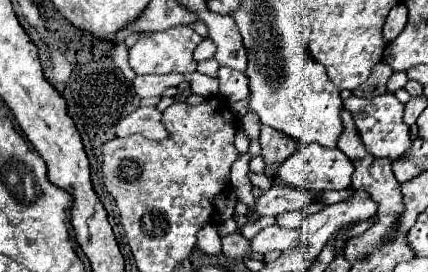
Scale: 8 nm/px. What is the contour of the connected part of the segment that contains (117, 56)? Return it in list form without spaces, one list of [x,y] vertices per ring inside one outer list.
[[[117,44],[117,46],[113,48],[113,60],[115,60],[117,68],[119,68],[129,80],[133,80],[133,78],[137,76],[135,70],[131,68],[131,64],[129,64],[129,48],[127,48],[125,44]]]

